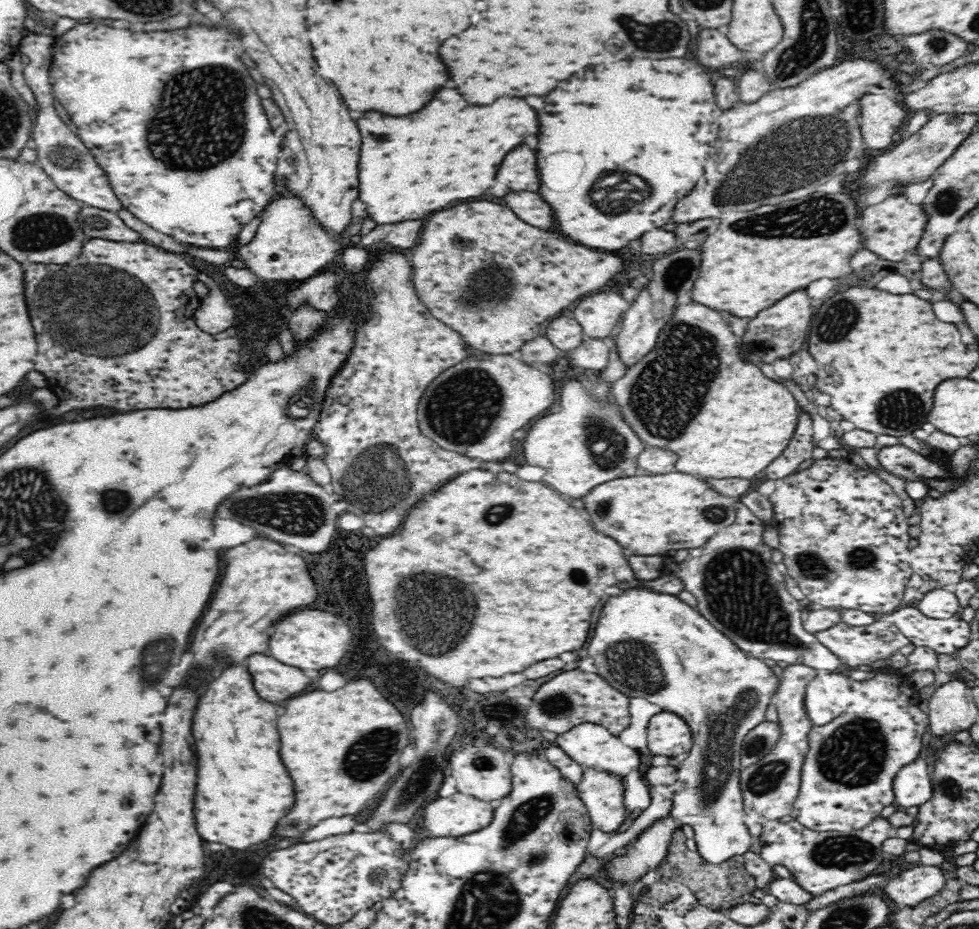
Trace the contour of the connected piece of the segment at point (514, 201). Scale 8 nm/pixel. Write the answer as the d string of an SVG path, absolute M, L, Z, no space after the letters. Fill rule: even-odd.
M524 190L508 192L506 196L502 196L502 202L510 210L514 210L514 215L523 222L546 230L551 227L552 211L548 204L540 198L540 194Z

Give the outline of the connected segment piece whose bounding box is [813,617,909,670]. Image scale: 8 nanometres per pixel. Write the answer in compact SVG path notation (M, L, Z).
M879 617L870 626L850 626L844 621L813 634L826 648L830 649L840 662L854 670L860 664L874 664L878 660L890 661L895 652L909 644L909 640L899 631L899 628L889 621Z

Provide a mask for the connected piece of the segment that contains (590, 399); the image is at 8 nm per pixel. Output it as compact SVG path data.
M578 377L564 380L557 396L558 402L554 404L554 408L550 408L548 414L544 414L540 420L536 420L530 426L522 444L522 454L524 454L528 465L545 470L542 481L548 482L554 490L568 494L570 498L582 498L598 484L634 475L637 467L637 456L644 450L644 442L636 436L636 432L632 428L628 428L618 404L612 402L610 398L598 400L592 389L580 381Z

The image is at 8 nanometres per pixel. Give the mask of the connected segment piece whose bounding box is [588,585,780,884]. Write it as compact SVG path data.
M630 585L629 587L623 588L620 594L608 598L608 602L604 604L602 614L600 614L600 618L598 618L598 626L596 626L596 630L594 630L594 638L592 638L590 644L588 644L588 652L590 652L590 656L594 658L597 674L602 676L611 686L614 686L614 688L620 690L620 692L628 695L630 698L646 698L646 700L656 704L661 709L680 715L682 719L686 720L693 734L692 748L685 757L680 759L680 766L678 769L678 790L674 792L674 798L672 800L672 817L660 818L660 820L656 820L656 822L651 825L651 829L647 833L640 833L636 838L637 845L635 846L635 851L630 853L627 857L624 857L624 855L620 854L620 851L617 851L616 858L606 866L608 875L612 877L612 882L614 882L615 878L620 878L622 884L631 884L644 874L646 868L655 869L667 853L672 833L681 824L690 824L690 826L692 826L695 834L695 842L697 844L697 853L707 863L718 865L725 863L726 860L730 860L733 856L746 854L746 852L750 850L750 846L752 846L754 837L750 834L749 821L743 810L743 796L741 795L740 788L740 775L743 768L741 765L741 748L746 733L765 719L764 712L772 700L772 695L778 692L778 682L780 682L774 675L774 672L766 665L765 660L756 658L750 653L743 651L729 636L726 636L722 631L714 627L712 622L706 619L697 607L692 607L690 604L684 602L684 600L680 600L678 595L656 591L656 589L646 587L646 585L634 585L633 587Z

